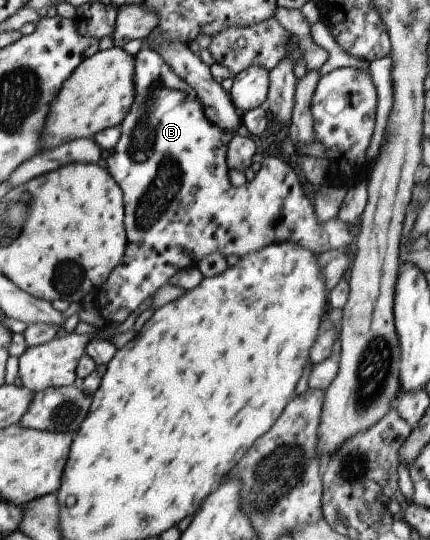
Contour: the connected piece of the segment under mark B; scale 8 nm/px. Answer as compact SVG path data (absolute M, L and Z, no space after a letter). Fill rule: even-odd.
M142 47L133 57L134 101L118 125L120 136L106 158L106 170L122 195L126 235L123 260L95 293L96 311L106 324L122 323L175 273L196 267L200 259L210 253L218 253L223 258L228 255L240 258L250 251L282 241L306 247L318 255L330 249L353 246L358 225L348 225L337 216L317 223L314 207L305 197L296 173L278 157L268 158L252 181L238 188L232 187L224 161L227 145L234 133L221 129L204 116L194 91L170 71L154 51Z

